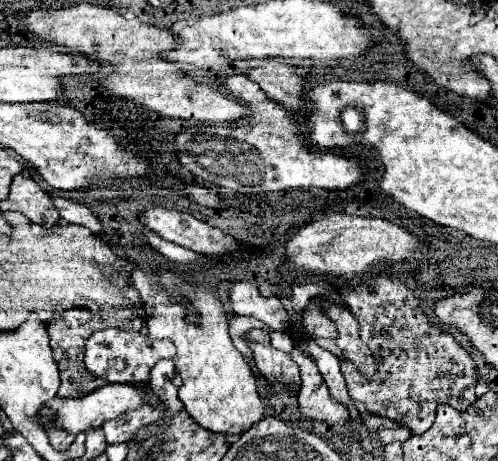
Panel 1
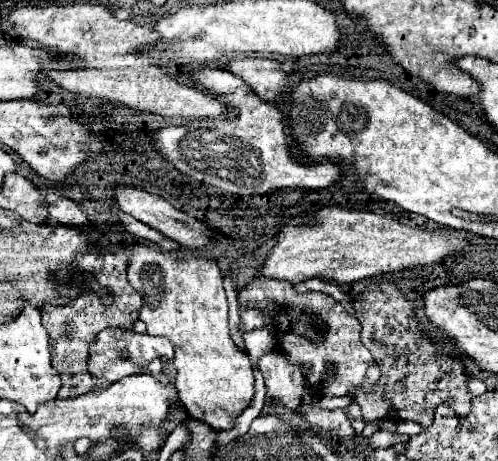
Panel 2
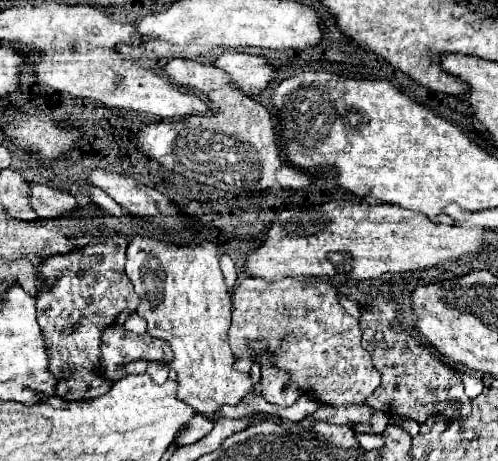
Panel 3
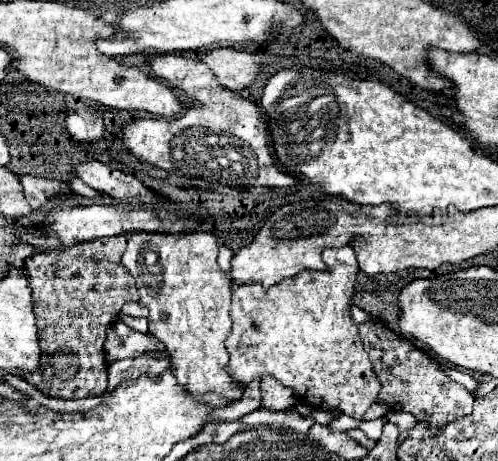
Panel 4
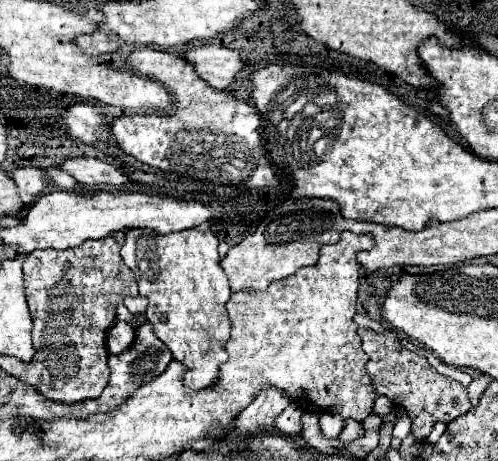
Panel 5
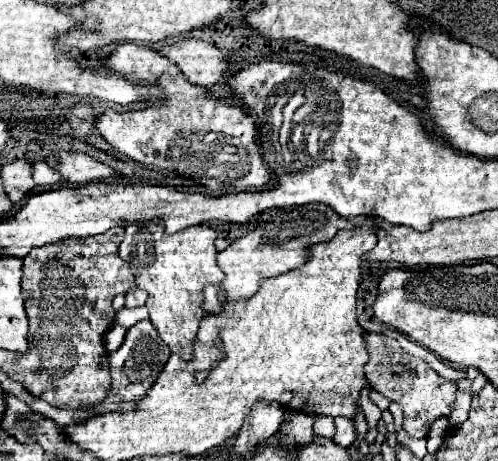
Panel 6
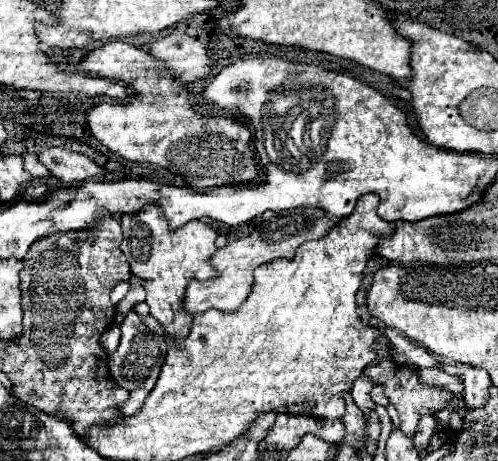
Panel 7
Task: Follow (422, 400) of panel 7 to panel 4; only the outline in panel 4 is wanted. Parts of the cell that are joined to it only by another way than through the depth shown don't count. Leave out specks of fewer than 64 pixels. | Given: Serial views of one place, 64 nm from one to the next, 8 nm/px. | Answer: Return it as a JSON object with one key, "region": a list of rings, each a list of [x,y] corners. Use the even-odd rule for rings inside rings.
{"region":[[[364,322],[360,324],[360,336],[364,342],[364,350],[368,352],[374,372],[378,374],[382,388],[378,394],[378,402],[386,404],[392,410],[410,412],[418,422],[430,420],[430,424],[448,424],[460,416],[468,416],[472,412],[474,396],[460,384],[456,384],[436,360],[424,354],[418,346],[414,346],[412,338],[386,330],[380,322]]]}

